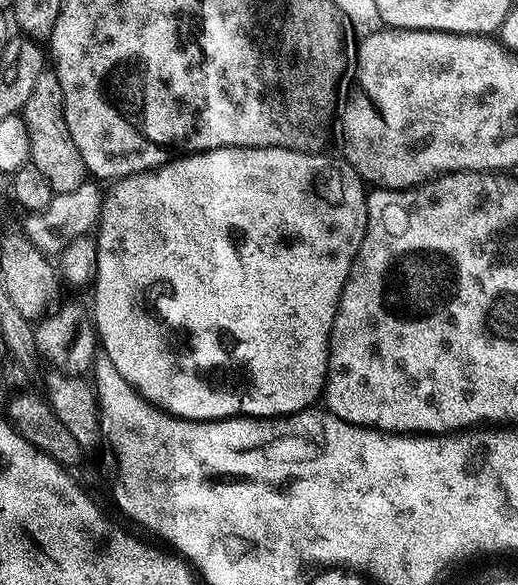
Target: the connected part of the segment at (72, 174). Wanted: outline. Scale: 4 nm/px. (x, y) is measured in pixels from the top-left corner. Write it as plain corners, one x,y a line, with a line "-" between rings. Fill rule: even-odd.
47,70
39,74
39,79
35,81
35,86
31,90
31,98
27,98
25,103
23,115
29,139
30,161
39,166
43,178
51,182
53,193
76,190
80,184
86,183
85,163
71,138
71,130
67,130
63,110
63,86
59,86
56,72

